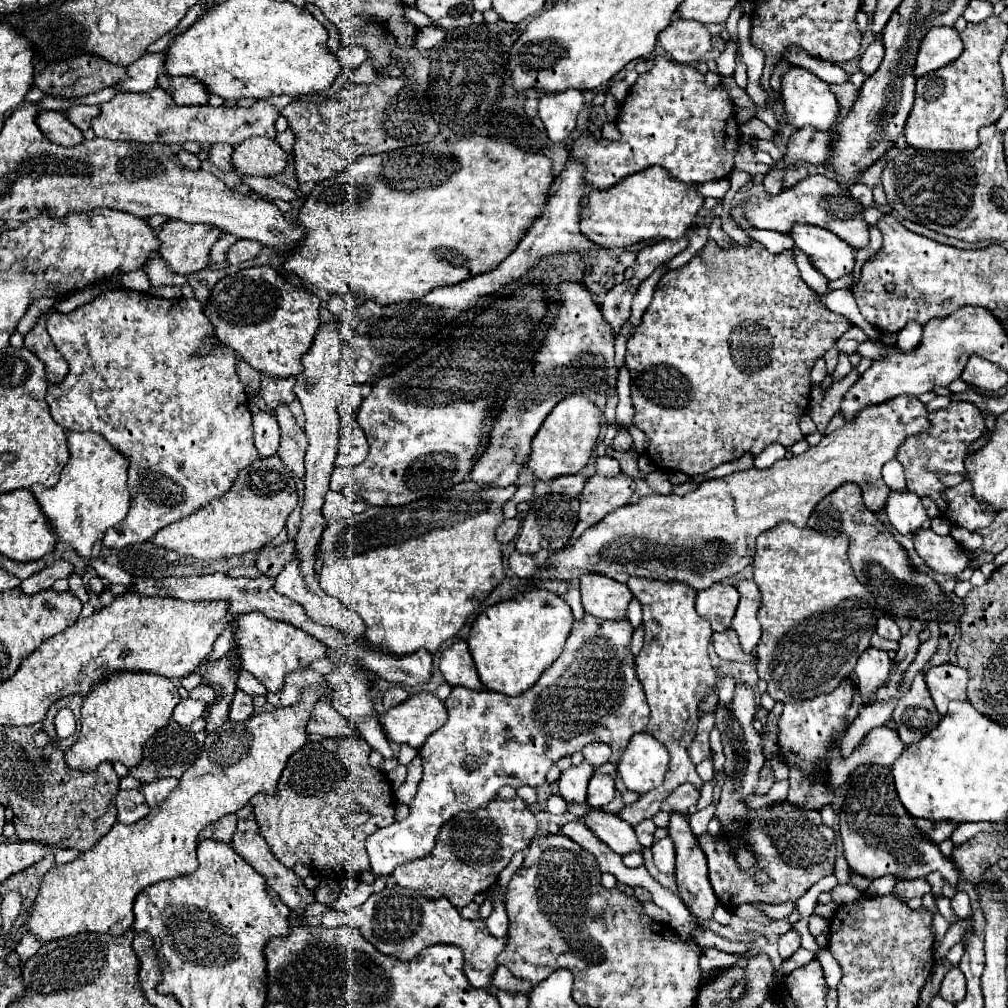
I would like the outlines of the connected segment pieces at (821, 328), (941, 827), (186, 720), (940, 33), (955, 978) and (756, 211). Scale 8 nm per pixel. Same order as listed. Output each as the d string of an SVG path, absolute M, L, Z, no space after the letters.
M708 241L702 253L698 253L690 263L684 267L664 273L656 291L654 299L648 307L648 311L642 317L640 327L636 329L634 337L628 341L626 351L626 367L632 375L632 389L630 399L634 405L634 419L632 423L644 431L650 439L648 457L660 471L682 471L690 477L702 475L726 461L740 459L744 453L752 453L752 457L758 457L768 445L780 443L784 447L794 445L796 441L802 441L804 435L798 427L798 419L806 413L808 401L810 401L810 371L814 363L824 357L824 353L832 347L832 331L826 327L826 323L820 323L816 317L840 317L836 313L830 313L822 303L816 291L812 291L800 277L800 271L794 261L794 251L784 251L780 255L768 253L760 243L754 243L750 249L744 249L734 243L732 249L724 251L714 241Z
M918 819L914 825L916 825L916 829L922 831L922 835L926 835L926 839L934 839L934 843L942 843L956 829L956 825L952 825L952 823L950 825L948 823L930 823L926 819Z
M188 697L188 699L182 699L176 705L172 719L176 723L180 723L180 725L190 725L192 721L200 719L204 715L204 711L206 711L206 703L204 701L194 701L194 699Z
M932 27L926 37L920 43L916 65L914 65L914 77L922 77L926 73L932 73L962 53L962 41L958 37L958 31L954 27Z
M954 967L954 969L950 969L946 973L946 977L940 983L938 995L942 999L946 999L948 1003L958 1003L958 1001L964 999L964 995L966 995L966 979L964 979L962 971L958 971L958 967Z
M808 175L798 185L784 189L774 197L766 195L766 197L744 199L738 207L730 211L730 215L738 227L742 227L742 223L746 221L754 229L770 229L770 231L778 231L784 235L790 235L794 223L816 225L816 227L836 233L840 239L844 239L854 249L862 249L870 241L868 225L862 219L862 211L864 207L856 199L852 199L852 195L846 189L842 189L836 181L822 177L822 175Z

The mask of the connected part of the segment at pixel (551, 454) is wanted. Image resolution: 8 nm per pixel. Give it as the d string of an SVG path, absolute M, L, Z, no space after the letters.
M568 395L554 407L554 411L548 415L540 431L536 433L532 441L528 467L540 481L552 481L562 475L578 473L580 469L586 467L588 459L592 457L598 435L600 435L600 409L584 395Z

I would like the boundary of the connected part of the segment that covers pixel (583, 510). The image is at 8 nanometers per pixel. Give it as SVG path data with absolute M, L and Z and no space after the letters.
M618 473L614 477L606 475L590 477L580 495L578 525L574 529L572 539L576 539L578 533L584 533L588 527L596 525L614 509L624 507L630 501L632 493L634 493L634 481L624 473Z

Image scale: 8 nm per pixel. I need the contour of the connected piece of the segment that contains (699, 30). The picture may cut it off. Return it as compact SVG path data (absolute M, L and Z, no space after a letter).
M674 19L660 35L658 43L670 53L676 63L688 65L700 61L710 49L710 31L698 21Z

